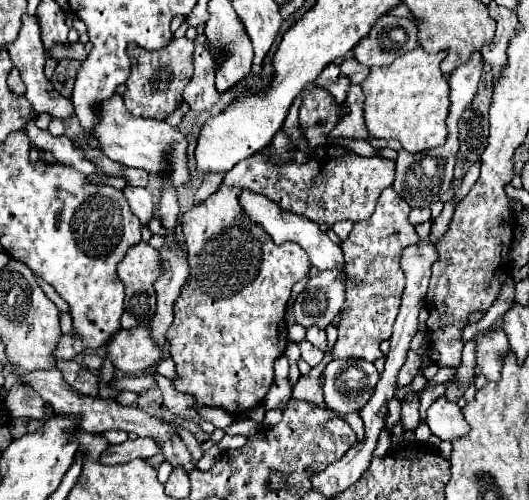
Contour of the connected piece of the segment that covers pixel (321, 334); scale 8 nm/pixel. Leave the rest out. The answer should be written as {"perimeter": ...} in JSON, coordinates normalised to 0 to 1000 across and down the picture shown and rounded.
{"perimeter":[[[597,654],[582,658],[578,678],[582,678],[594,694],[601,694],[605,702],[616,702],[616,698],[620,698],[620,686],[616,686],[616,662],[612,662],[612,658],[597,658]]]}

